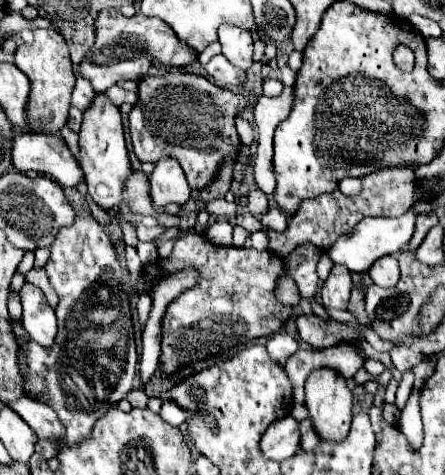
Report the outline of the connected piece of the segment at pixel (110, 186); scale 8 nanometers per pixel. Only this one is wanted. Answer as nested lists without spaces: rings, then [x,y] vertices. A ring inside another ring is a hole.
[[[98,93],[90,109],[84,113],[82,129],[78,133],[80,137],[80,167],[86,177],[88,193],[96,205],[100,205],[104,211],[112,207],[120,207],[122,193],[126,191],[126,181],[132,171],[128,161],[128,149],[124,141],[124,129],[120,121],[120,111],[114,107],[104,93]]]

